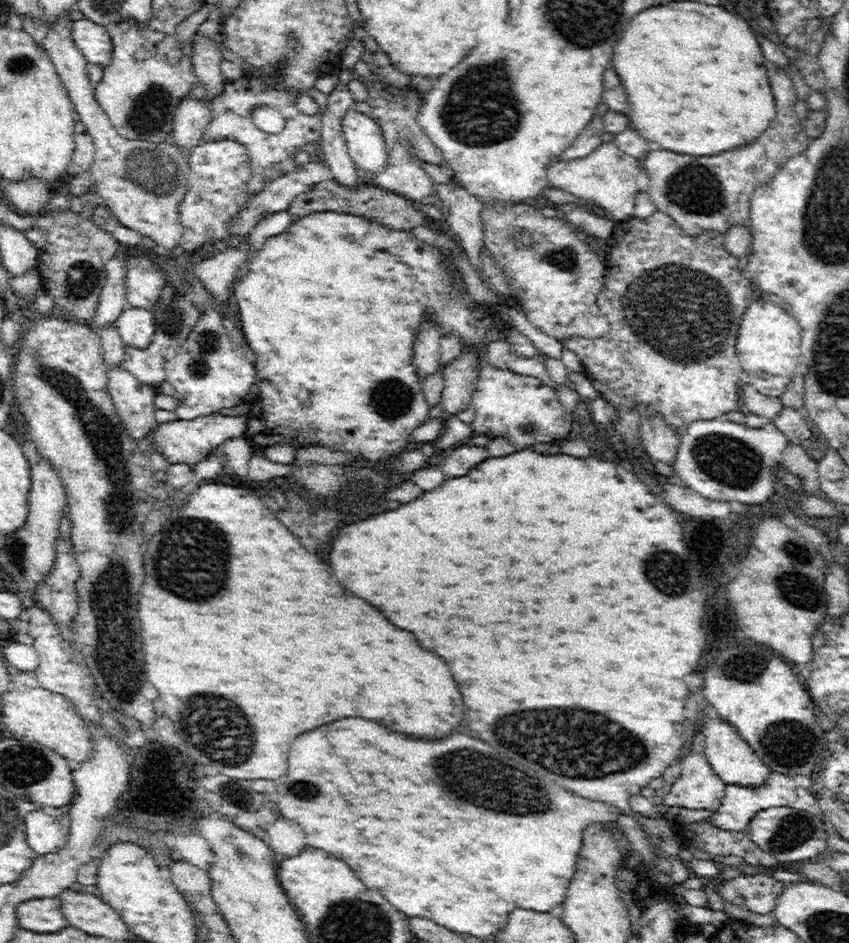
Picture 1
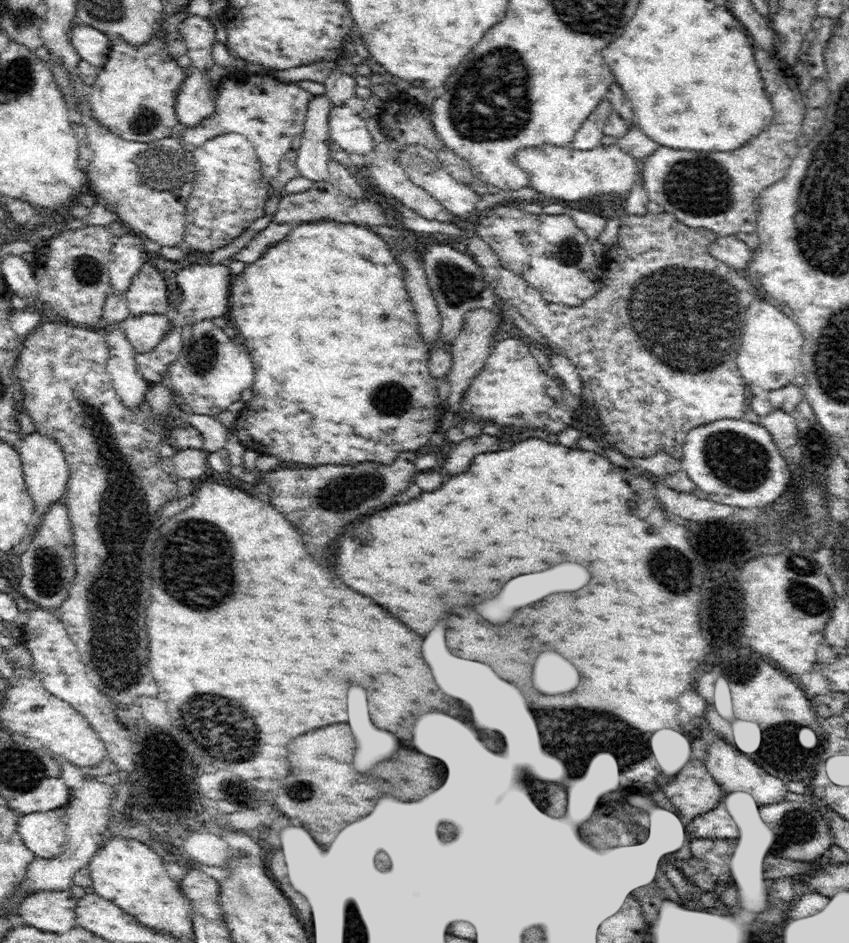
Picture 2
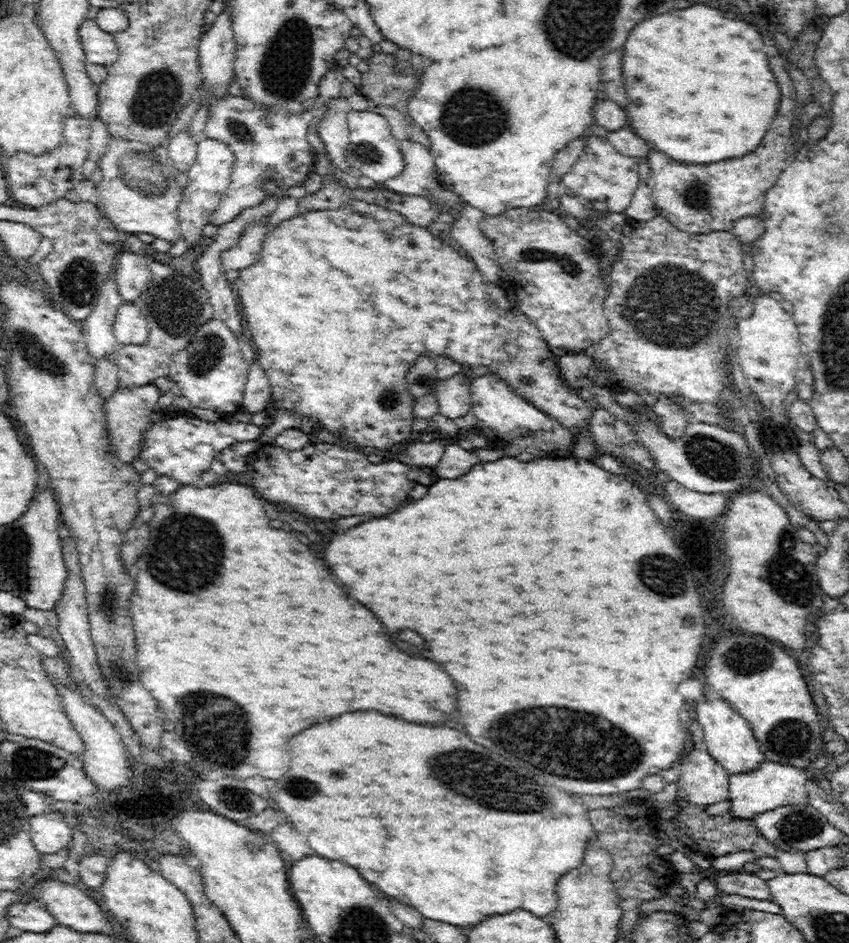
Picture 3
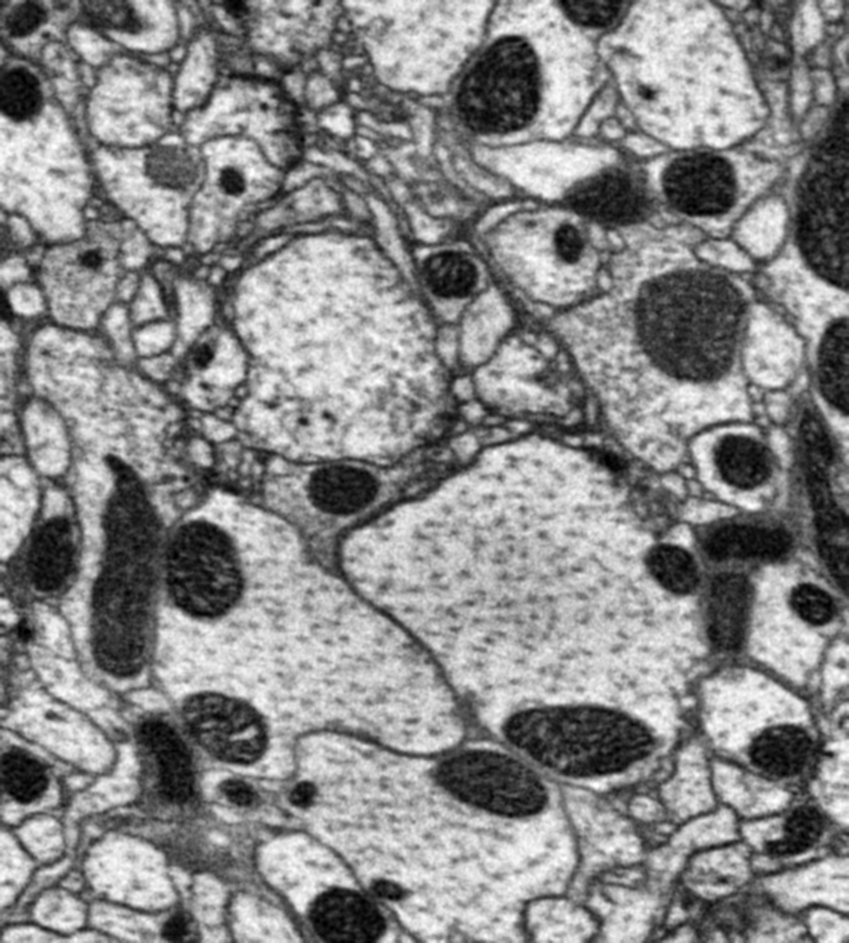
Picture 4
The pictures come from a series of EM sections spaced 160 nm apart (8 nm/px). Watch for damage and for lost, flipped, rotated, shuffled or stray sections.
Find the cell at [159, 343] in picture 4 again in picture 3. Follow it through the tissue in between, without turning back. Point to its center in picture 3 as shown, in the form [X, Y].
[131, 328]

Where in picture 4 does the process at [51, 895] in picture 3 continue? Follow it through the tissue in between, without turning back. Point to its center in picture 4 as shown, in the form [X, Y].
[175, 930]

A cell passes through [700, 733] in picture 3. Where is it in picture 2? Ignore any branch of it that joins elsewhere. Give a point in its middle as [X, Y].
[694, 792]

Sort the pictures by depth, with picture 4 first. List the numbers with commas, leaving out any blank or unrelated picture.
4, 2, 1, 3

